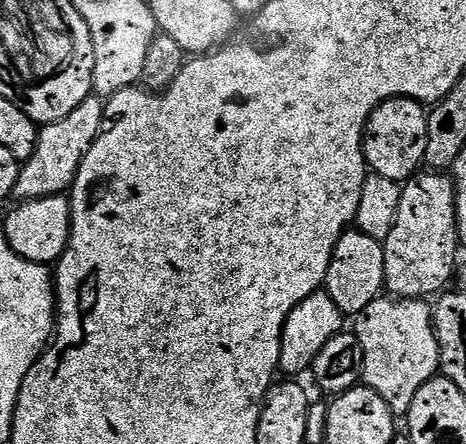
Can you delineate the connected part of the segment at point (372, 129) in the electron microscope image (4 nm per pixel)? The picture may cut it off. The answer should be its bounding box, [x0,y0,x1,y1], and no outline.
[363,98,427,184]

